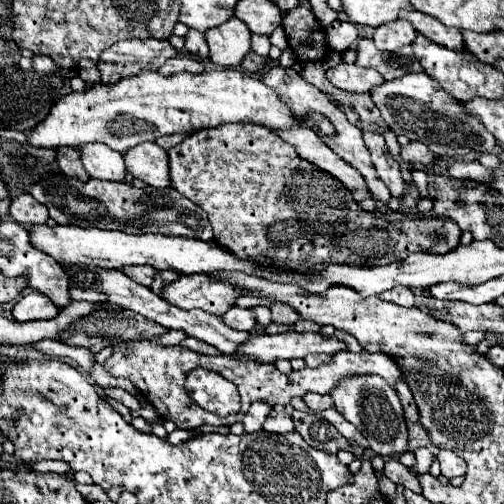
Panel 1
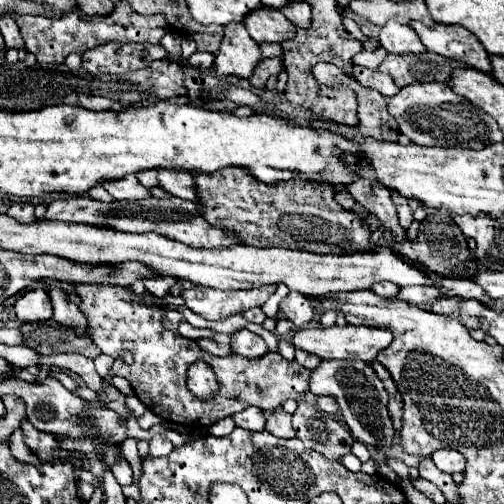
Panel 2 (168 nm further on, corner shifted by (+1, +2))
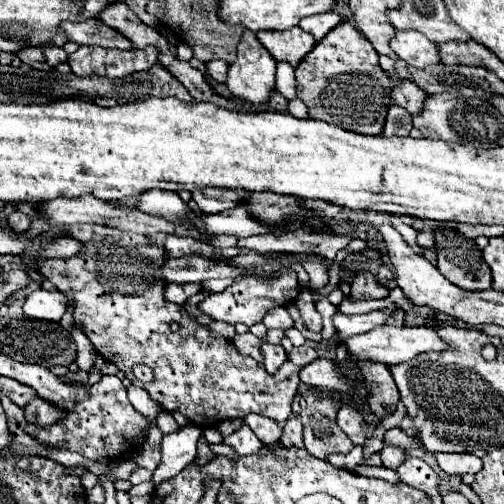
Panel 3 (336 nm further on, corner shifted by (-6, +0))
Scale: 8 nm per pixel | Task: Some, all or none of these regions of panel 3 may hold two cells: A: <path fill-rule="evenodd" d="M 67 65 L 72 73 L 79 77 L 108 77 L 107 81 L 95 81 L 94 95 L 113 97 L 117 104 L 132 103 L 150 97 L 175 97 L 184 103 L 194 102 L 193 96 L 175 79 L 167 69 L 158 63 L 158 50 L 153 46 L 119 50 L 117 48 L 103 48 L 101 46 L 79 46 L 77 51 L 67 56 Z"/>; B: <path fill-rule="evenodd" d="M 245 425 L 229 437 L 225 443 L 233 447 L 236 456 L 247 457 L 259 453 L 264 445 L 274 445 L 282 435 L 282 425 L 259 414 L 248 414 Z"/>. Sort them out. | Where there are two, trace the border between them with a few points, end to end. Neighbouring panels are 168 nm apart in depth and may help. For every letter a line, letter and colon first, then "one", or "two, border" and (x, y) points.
A: two, border (157, 63), (152, 64), (145, 70), (109, 79)
B: two, border (246, 423), (250, 430), (264, 443)

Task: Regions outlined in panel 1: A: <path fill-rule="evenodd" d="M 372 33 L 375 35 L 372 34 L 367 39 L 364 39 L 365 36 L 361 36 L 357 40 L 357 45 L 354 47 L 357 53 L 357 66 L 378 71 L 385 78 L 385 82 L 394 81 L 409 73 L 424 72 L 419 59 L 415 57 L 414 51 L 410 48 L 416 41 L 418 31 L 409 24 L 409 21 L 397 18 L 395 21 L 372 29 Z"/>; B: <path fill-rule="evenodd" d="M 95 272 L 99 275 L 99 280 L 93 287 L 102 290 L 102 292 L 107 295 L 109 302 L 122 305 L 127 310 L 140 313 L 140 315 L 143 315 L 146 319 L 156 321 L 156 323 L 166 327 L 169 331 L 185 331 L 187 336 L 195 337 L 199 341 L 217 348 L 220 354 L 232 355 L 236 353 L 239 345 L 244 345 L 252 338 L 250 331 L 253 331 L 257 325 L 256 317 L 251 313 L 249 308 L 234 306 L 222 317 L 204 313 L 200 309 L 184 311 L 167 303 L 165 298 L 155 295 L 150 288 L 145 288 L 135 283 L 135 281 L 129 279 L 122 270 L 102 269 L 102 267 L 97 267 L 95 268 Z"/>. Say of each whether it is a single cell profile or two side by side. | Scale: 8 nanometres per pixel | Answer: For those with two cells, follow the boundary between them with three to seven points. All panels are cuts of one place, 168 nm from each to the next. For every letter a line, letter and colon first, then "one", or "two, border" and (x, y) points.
A: two, border (371, 36), (371, 39), (380, 49), (395, 51), (404, 45), (409, 46)
B: two, border (222, 317), (232, 328), (249, 332)

